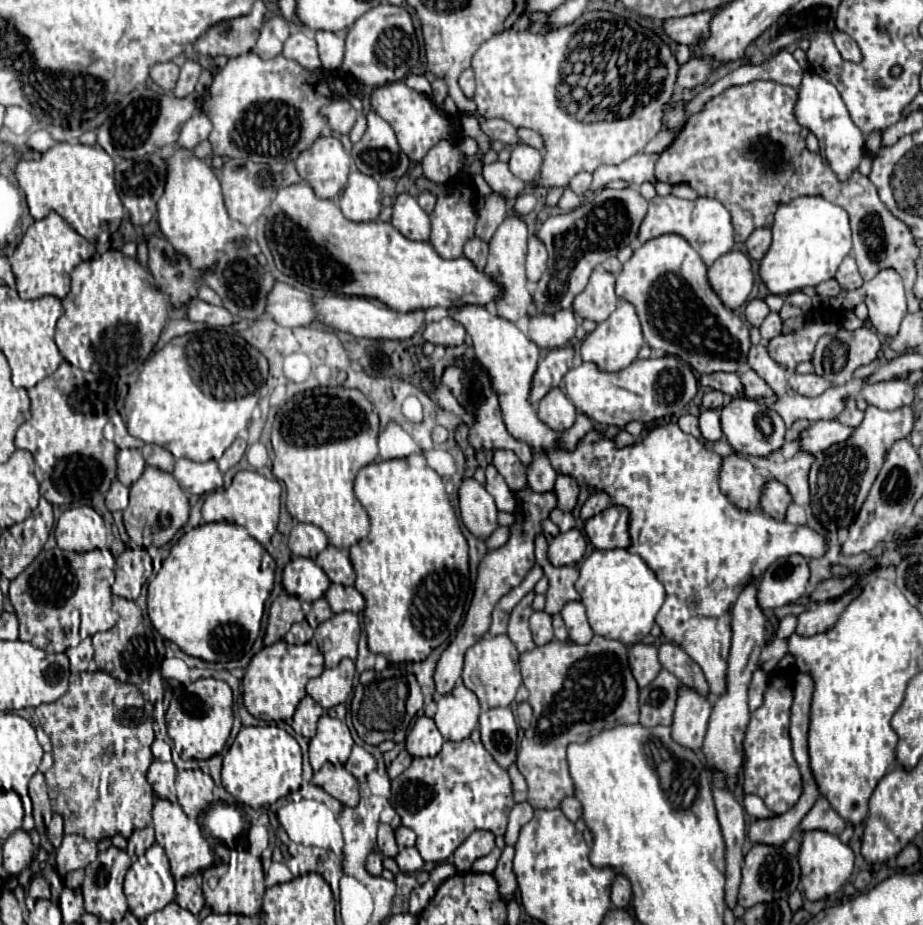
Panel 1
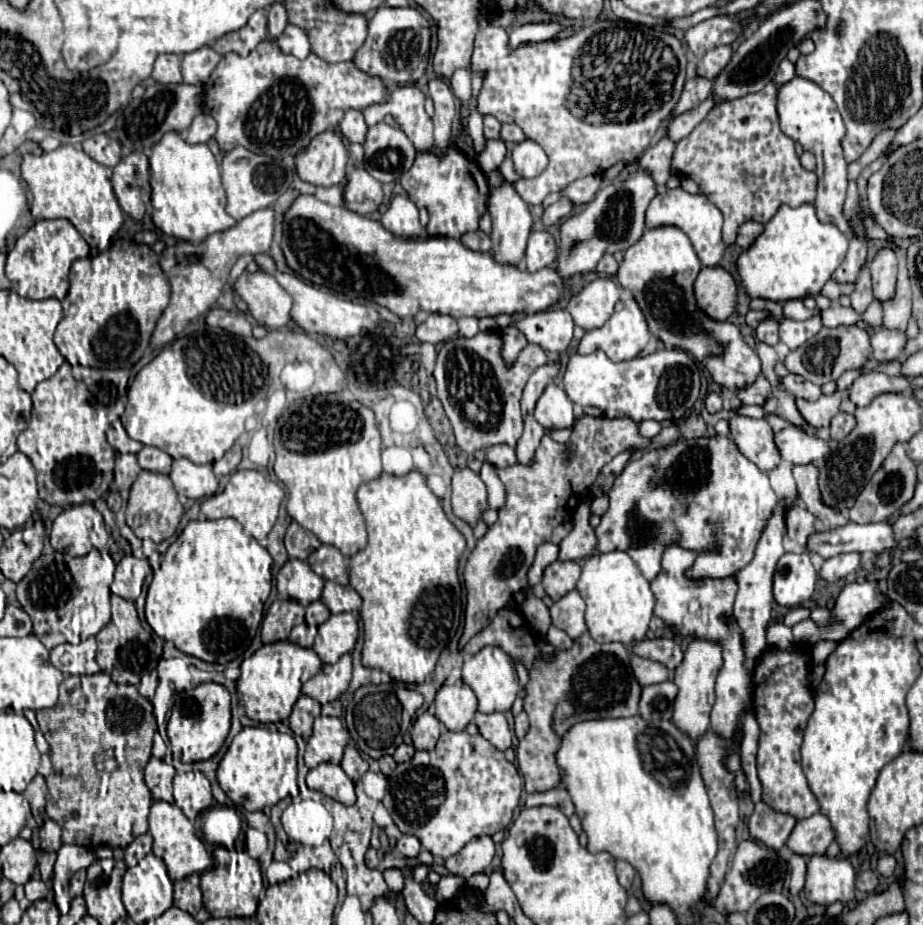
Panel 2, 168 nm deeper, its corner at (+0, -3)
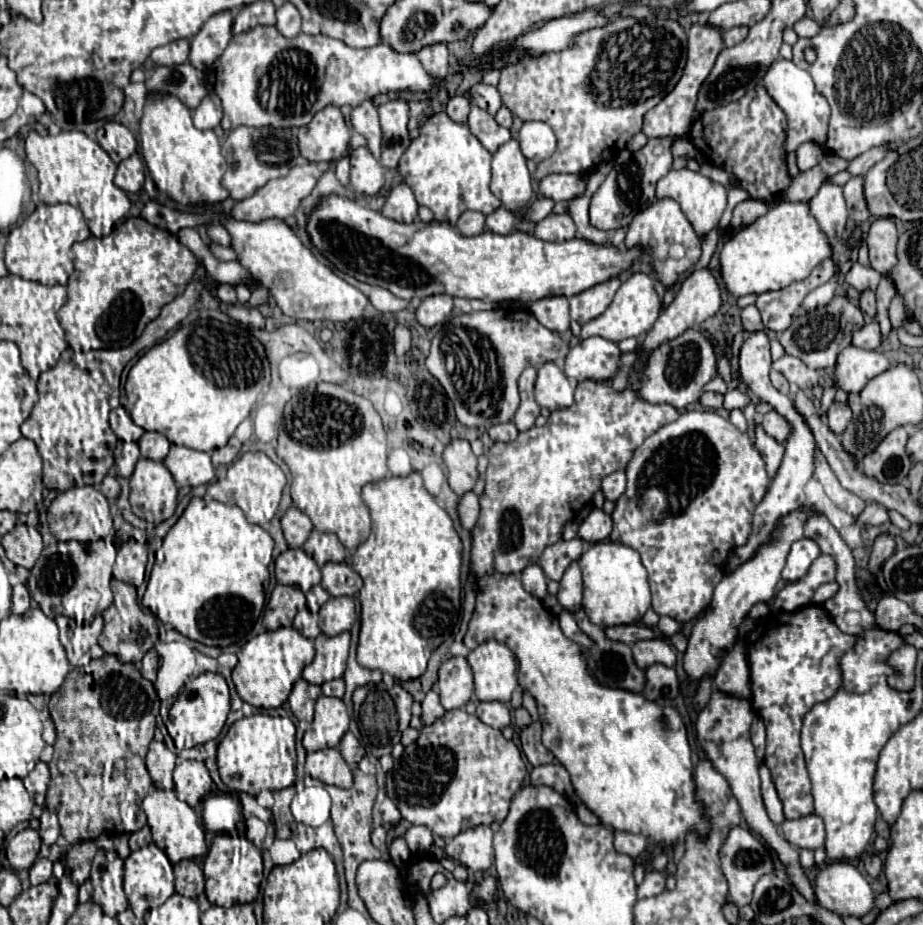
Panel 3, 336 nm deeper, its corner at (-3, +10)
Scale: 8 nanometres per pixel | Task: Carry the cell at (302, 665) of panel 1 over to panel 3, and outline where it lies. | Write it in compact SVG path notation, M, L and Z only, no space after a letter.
M278 628L248 640L238 652L238 664L232 670L232 682L238 696L256 708L278 708L282 706L294 682L300 678L306 664L314 658L314 642L302 636L296 628Z

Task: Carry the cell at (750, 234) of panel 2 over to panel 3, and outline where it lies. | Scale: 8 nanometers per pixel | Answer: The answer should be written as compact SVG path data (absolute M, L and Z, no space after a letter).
M746 200L746 202L740 202L736 204L734 208L734 216L732 216L732 228L734 230L740 230L748 224L752 224L758 216L766 214L768 212L768 206L760 200Z

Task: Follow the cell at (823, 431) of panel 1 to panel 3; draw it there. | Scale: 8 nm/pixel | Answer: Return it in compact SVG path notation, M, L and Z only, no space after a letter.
M776 412L764 414L760 418L760 426L768 436L776 438L778 442L786 442L786 432L790 432L790 424L786 424L786 420L782 420L782 416L778 416Z

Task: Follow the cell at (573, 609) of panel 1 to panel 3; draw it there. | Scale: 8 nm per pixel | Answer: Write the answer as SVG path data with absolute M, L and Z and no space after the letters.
M572 562L566 568L566 572L560 580L558 600L568 612L574 612L574 608L580 608L580 604L582 604L582 574L578 568L578 562Z

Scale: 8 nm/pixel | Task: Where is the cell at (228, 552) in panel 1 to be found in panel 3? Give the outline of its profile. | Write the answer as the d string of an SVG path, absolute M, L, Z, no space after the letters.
M192 498L190 504L186 506L184 514L178 518L178 522L170 528L170 532L163 538L162 547L156 552L156 560L150 572L150 580L148 580L146 591L142 598L142 604L149 608L152 613L164 624L170 624L174 630L178 630L182 636L188 636L196 642L202 642L206 646L218 646L218 648L226 648L230 644L240 644L246 640L246 636L250 634L252 626L256 624L256 620L262 614L262 608L266 604L266 584L269 584L270 562L272 562L272 548L274 548L274 540L270 538L270 534L264 528L250 524L242 510L238 506L230 506L230 504L222 504L216 500L206 500L206 498Z

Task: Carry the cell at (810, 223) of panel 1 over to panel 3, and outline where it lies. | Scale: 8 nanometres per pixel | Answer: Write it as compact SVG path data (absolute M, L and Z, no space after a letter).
M782 202L724 242L720 274L726 292L740 298L746 294L782 290L792 282L804 280L826 256L832 256L832 248L826 244L826 236L822 236L818 224L814 224L806 204Z

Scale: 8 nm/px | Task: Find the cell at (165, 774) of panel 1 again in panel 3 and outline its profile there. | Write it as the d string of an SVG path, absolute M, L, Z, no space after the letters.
M152 742L148 756L146 756L146 768L152 776L152 782L156 788L164 788L164 790L172 790L174 782L172 782L172 770L176 766L176 754L170 752L164 742Z

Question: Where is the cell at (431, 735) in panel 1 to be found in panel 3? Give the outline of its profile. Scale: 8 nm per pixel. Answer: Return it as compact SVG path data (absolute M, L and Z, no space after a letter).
M430 690L426 694L426 698L422 700L422 724L432 724L434 720L442 718L446 714L446 710L440 704L440 698L434 690Z

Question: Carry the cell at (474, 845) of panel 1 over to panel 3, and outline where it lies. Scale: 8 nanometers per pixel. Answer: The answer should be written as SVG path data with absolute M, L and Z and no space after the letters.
M490 826L470 828L446 840L446 854L470 870L486 872L492 866L492 830Z

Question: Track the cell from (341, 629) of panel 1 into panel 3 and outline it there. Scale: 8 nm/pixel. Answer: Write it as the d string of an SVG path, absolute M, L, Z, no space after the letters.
M338 596L330 598L322 608L320 608L320 628L328 636L336 636L338 632L350 630L356 618L356 606L352 596Z

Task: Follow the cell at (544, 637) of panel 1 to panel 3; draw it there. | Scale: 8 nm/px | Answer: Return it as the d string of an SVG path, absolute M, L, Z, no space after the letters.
M530 564L522 570L522 586L526 588L526 592L530 592L538 600L544 600L548 596L546 576L538 564Z

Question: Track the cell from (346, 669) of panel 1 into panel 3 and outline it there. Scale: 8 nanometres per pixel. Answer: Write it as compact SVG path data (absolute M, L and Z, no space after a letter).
M342 632L336 636L320 634L316 640L316 656L304 668L302 678L310 684L324 684L334 678L342 678L350 648L350 632Z

